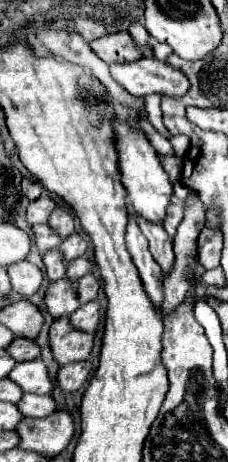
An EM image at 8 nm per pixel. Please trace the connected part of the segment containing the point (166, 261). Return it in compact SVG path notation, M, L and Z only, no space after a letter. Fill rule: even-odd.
M137 217L137 219L139 219L139 227L141 227L143 235L149 241L149 251L153 253L153 259L161 267L161 275L167 277L175 265L175 253L173 253L173 243L171 243L169 235L165 233L163 227L147 223L143 217Z

